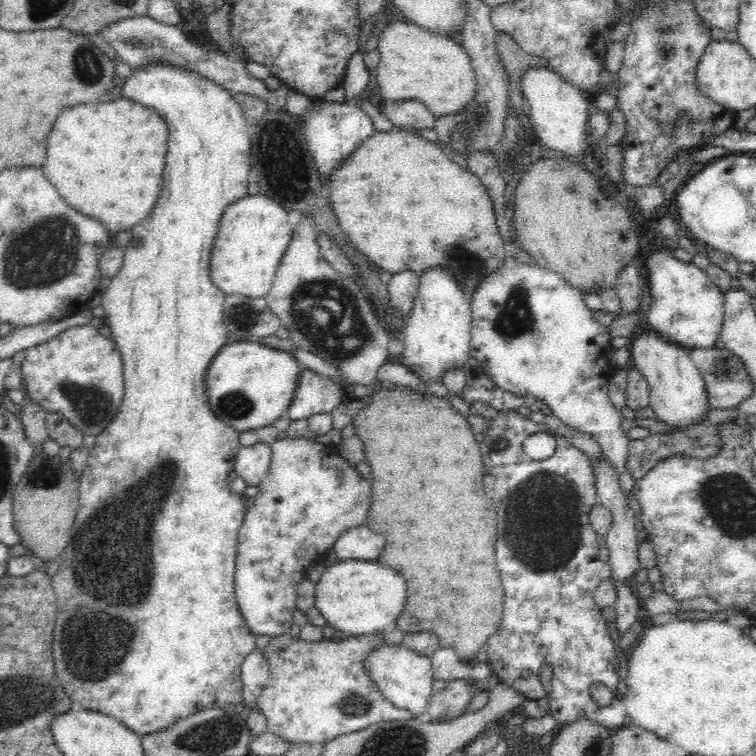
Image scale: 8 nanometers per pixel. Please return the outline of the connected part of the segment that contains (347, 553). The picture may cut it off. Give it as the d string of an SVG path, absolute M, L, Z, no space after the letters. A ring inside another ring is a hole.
M365 523L347 528L334 541L337 560L376 561L384 546L384 536L376 534Z

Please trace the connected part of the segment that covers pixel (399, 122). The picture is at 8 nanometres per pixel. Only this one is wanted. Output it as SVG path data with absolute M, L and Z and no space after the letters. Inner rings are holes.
M397 100L383 102L379 111L396 127L404 129L432 128L435 117L430 109L419 100Z

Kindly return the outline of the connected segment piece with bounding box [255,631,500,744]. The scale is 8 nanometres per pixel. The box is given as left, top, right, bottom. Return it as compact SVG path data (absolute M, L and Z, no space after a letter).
M383 631L360 636L349 635L346 639L322 639L320 642L306 642L302 639L292 641L290 632L271 638L269 645L262 651L270 665L270 678L255 700L255 708L264 715L268 731L283 736L283 740L288 740L291 744L324 744L336 736L392 720L417 718L419 721L435 722L442 715L450 720L464 714L466 704L483 686L490 690L500 682L492 672L483 685L460 679L447 681L445 691L432 694L429 712L422 717L414 717L408 711L400 711L384 698L364 665L370 654L384 644L386 638Z

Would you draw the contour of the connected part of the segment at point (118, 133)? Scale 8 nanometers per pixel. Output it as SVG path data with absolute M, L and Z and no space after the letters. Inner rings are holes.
M134 100L80 104L64 110L54 122L42 170L68 206L98 220L114 236L150 214L160 190L168 139L165 120Z

